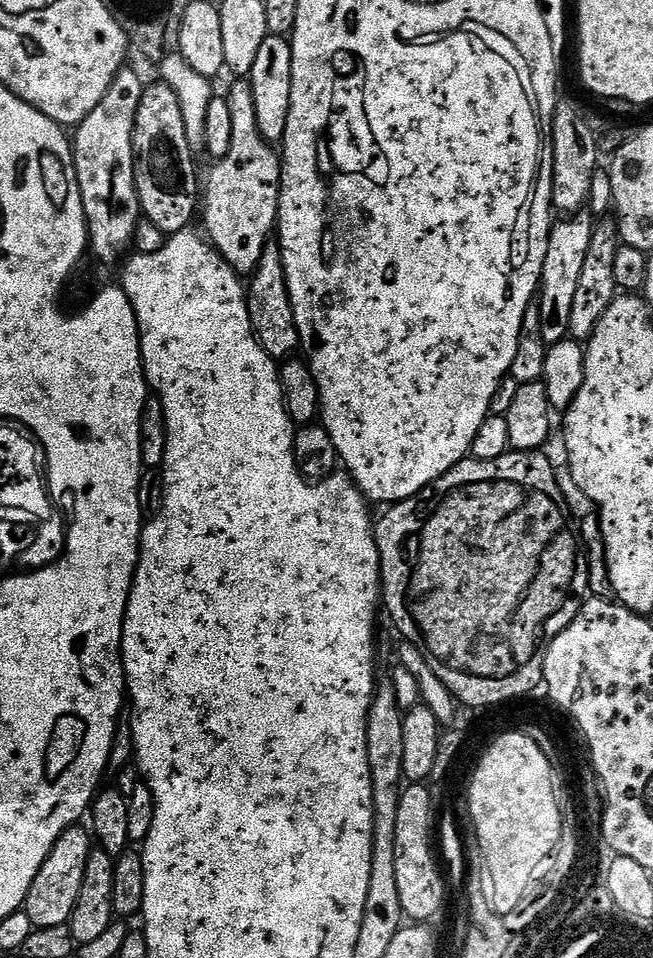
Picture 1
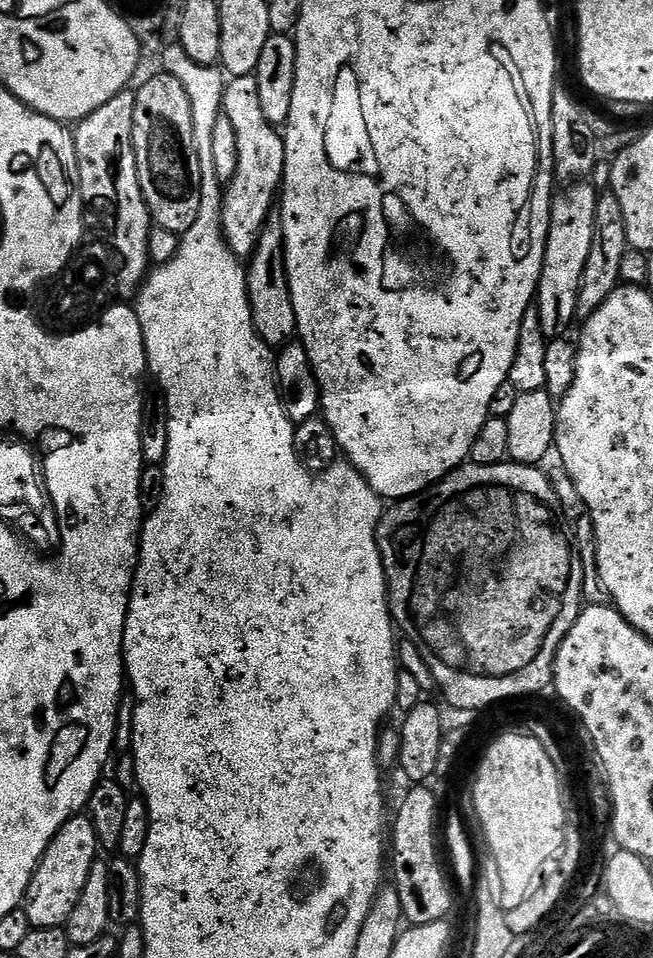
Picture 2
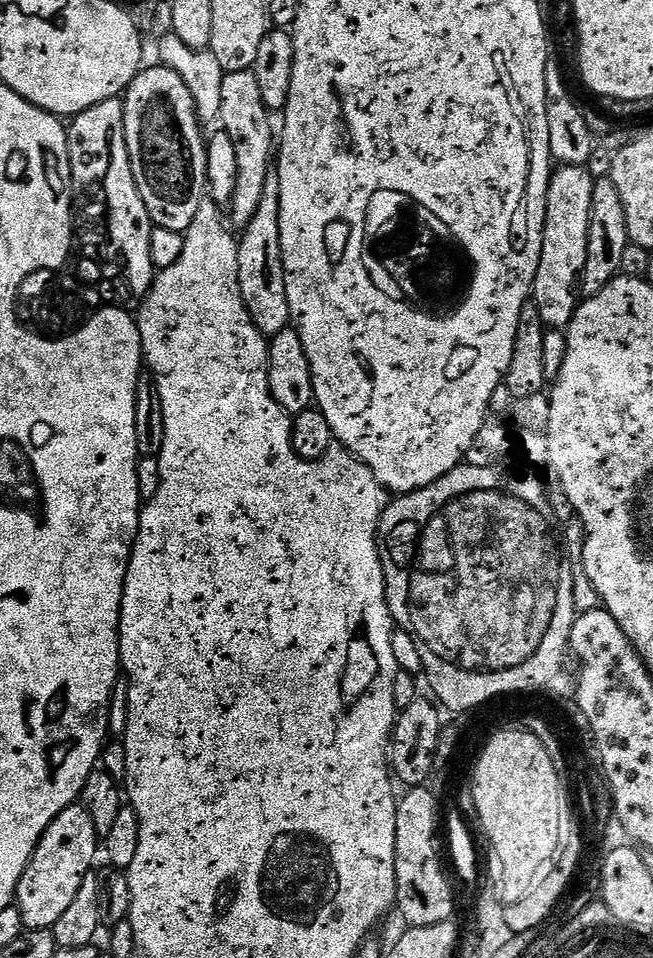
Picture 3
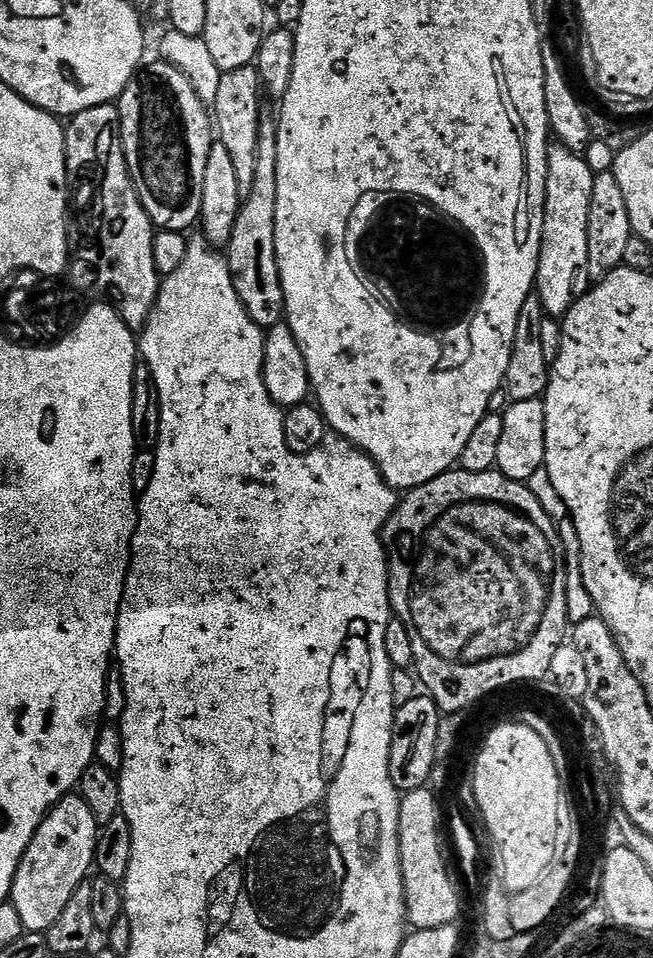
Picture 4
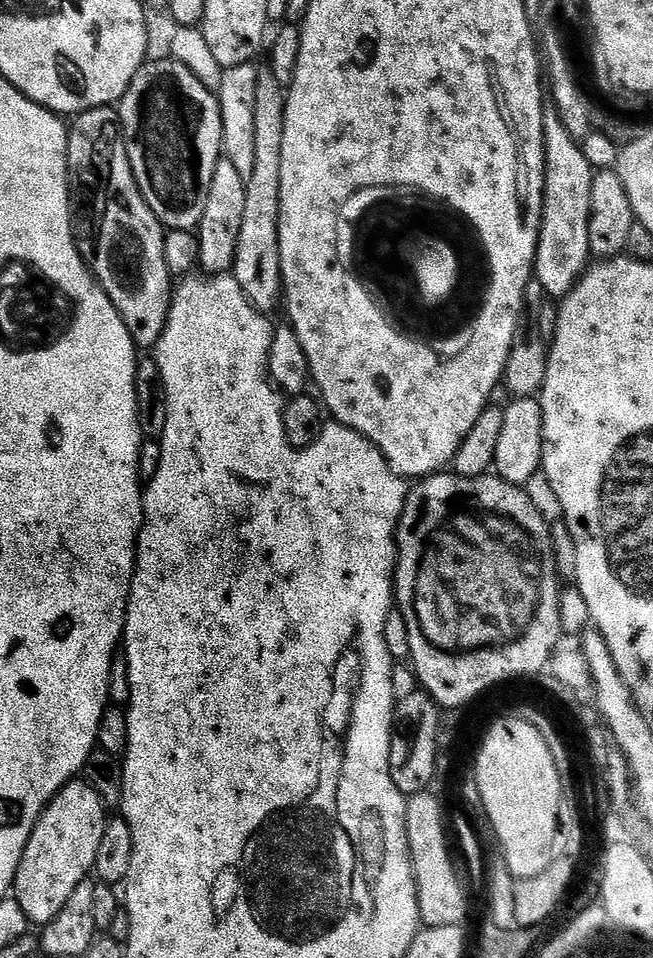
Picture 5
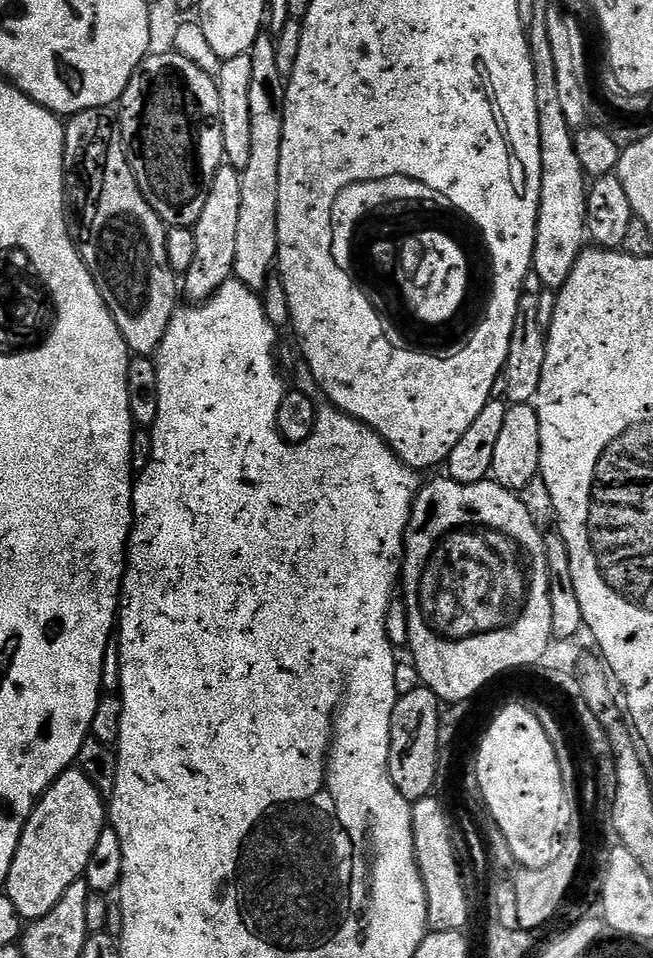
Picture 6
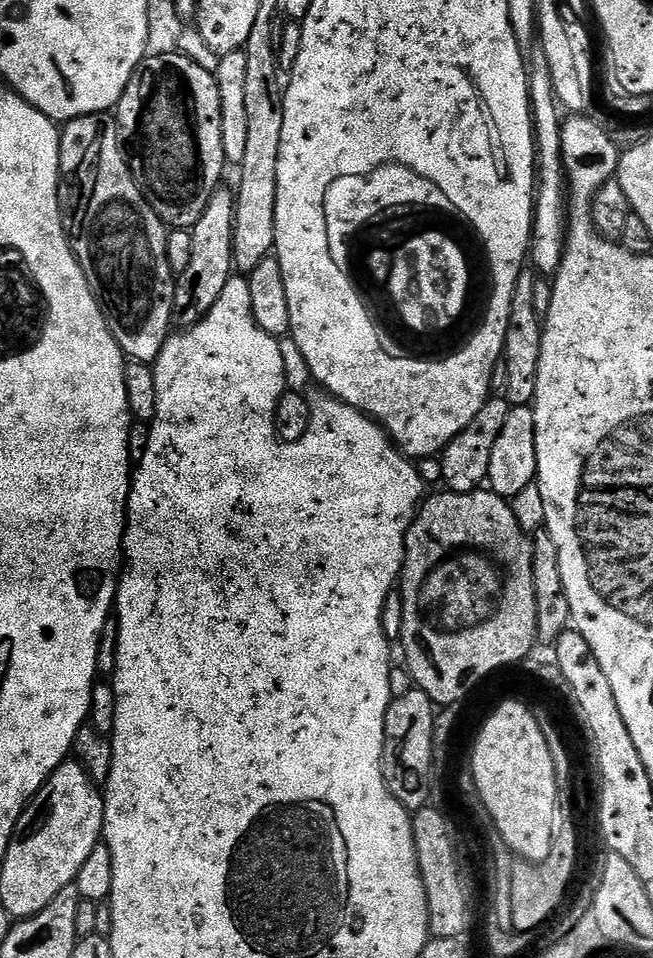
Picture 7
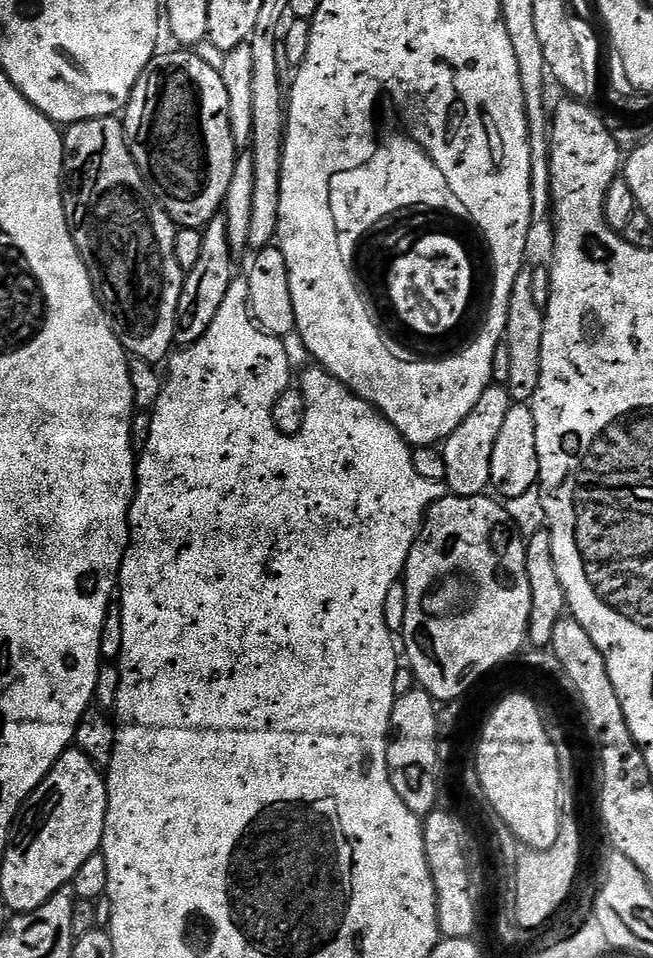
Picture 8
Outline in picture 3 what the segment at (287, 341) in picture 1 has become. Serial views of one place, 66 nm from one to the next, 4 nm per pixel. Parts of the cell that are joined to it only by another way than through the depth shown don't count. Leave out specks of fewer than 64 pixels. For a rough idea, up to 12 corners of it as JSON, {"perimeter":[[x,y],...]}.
{"perimeter":[[280,179],[238,236],[242,302],[265,338],[290,327]]}

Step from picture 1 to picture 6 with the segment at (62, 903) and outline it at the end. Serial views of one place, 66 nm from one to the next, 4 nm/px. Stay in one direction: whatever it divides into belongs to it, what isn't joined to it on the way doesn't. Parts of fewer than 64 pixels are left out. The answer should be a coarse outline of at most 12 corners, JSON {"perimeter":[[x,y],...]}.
{"perimeter":[[78,768],[37,800],[3,891],[21,921],[81,879],[106,800]]}

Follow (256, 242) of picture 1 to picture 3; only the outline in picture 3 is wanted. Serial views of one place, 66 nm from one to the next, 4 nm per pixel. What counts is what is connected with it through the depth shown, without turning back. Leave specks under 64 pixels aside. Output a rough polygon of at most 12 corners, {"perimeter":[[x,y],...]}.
{"perimeter":[[250,68],[222,78],[219,123],[238,154],[244,229],[274,168],[274,128]]}

